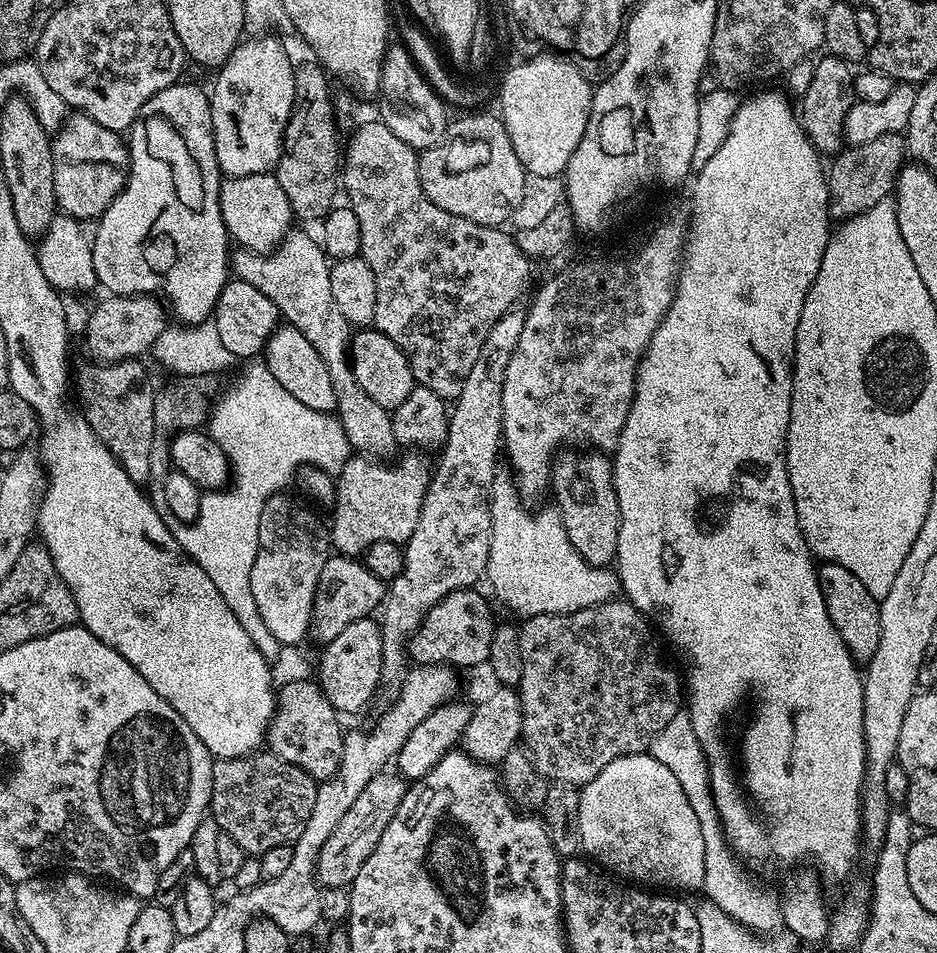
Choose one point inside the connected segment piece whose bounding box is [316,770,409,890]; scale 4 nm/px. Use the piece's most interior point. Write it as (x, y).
(360, 829)

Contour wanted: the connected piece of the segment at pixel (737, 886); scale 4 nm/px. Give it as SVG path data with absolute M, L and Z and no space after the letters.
M680 711L658 730L652 740L650 754L674 778L678 778L678 786L682 786L690 807L698 817L698 826L702 826L702 842L706 846L706 874L704 875L703 895L713 904L717 904L731 920L737 920L745 928L756 934L772 934L777 927L781 927L780 900L772 897L760 888L752 888L748 881L749 873L745 865L734 855L728 847L728 839L724 837L724 827L720 824L720 816L714 806L712 787L708 777L708 763L702 754L702 746L694 735L694 726L690 722L687 711Z

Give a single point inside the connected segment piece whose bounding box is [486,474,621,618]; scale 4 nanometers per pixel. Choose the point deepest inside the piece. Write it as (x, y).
(535, 572)

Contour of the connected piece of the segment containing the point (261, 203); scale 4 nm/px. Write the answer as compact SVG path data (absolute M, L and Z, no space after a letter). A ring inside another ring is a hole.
M272 172L227 177L220 185L220 213L222 222L228 227L229 237L237 245L261 254L273 252L294 224L290 201Z

